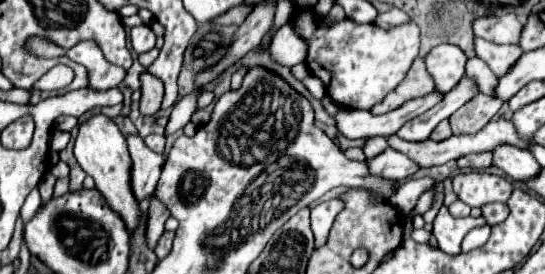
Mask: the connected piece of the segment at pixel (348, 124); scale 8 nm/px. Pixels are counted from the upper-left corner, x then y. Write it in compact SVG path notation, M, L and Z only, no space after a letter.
M431 94L421 100L409 100L407 104L403 104L403 108L397 108L395 112L387 112L383 116L375 116L375 114L363 112L363 110L341 108L337 114L333 114L333 120L335 120L339 136L345 136L349 140L367 140L373 136L389 138L389 136L397 134L397 130L405 122L427 112L439 100L443 100L443 94Z

